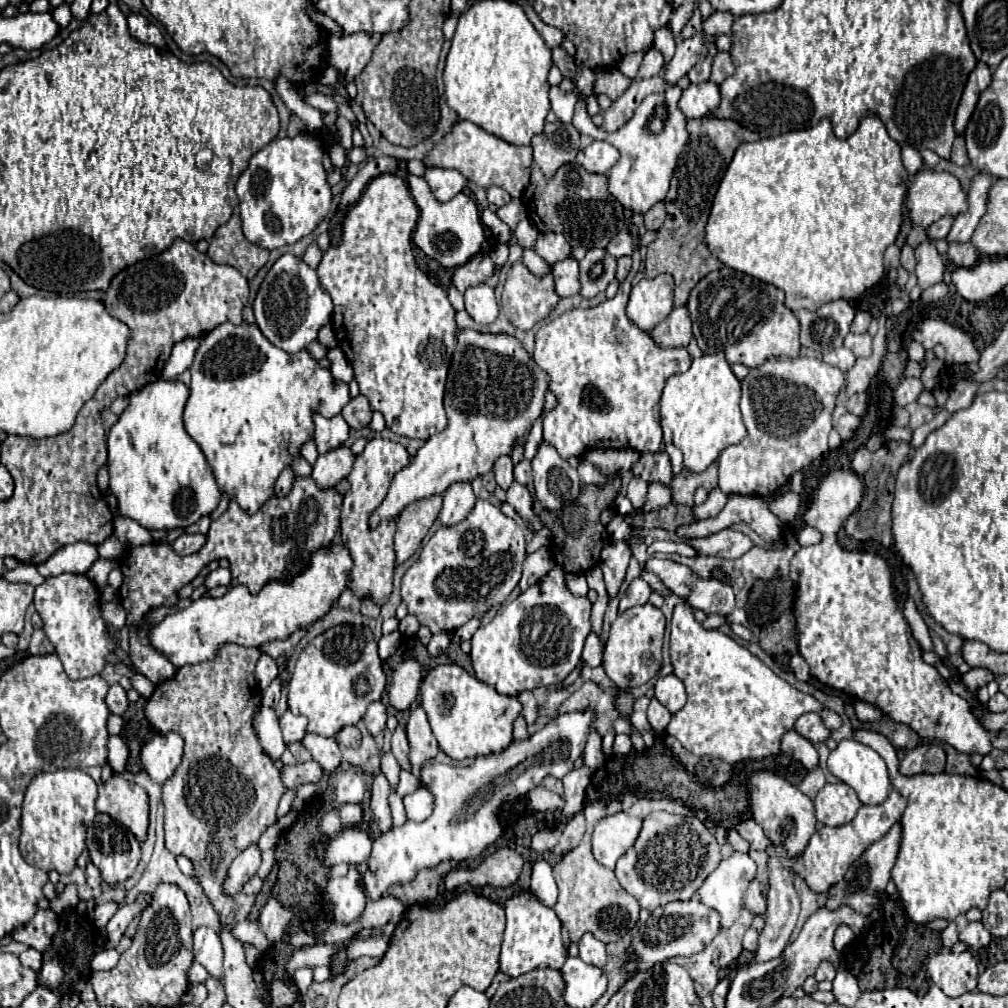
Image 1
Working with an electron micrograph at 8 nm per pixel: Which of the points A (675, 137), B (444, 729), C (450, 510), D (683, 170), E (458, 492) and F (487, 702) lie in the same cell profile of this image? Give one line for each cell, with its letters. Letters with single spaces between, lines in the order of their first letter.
A
B F
C E
D

